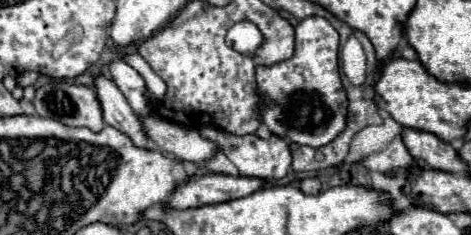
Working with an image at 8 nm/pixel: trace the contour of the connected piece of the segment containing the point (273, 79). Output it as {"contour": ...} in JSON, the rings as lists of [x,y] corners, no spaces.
{"contour":[[[307,17],[295,25],[295,55],[271,67],[257,67],[263,123],[287,141],[323,147],[333,141],[347,121],[347,97],[339,77],[339,33],[323,17]]]}

